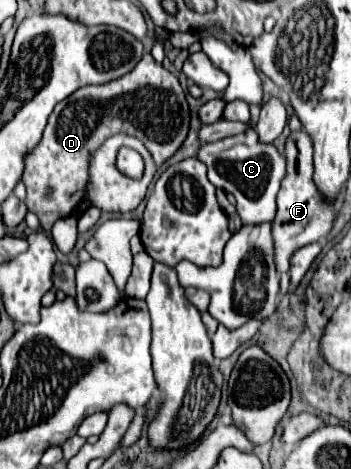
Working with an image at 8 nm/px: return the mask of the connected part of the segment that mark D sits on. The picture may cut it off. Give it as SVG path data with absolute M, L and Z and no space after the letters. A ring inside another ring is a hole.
M146 48L140 64L126 76L100 86L80 88L64 102L58 102L48 118L40 144L26 154L26 172L22 176L26 184L28 210L40 218L46 232L54 222L70 216L70 202L80 202L86 196L88 184L88 160L100 148L110 134L130 134L144 142L158 166L172 158L184 144L190 130L190 108L186 94L178 78L162 64L156 64ZM52 188L52 196L46 198L46 190Z

